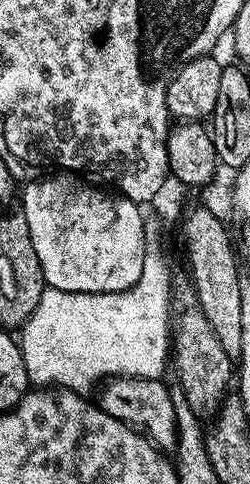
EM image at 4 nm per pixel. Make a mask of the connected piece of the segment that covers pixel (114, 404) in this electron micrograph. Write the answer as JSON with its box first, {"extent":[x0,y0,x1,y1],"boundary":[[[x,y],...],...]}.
{"extent":[95,375,177,453],"boundary":[[[114,375],[100,384],[95,403],[111,417],[123,421],[134,431],[148,437],[154,447],[169,453],[177,446],[177,422],[170,388],[163,384],[161,379]]]}

